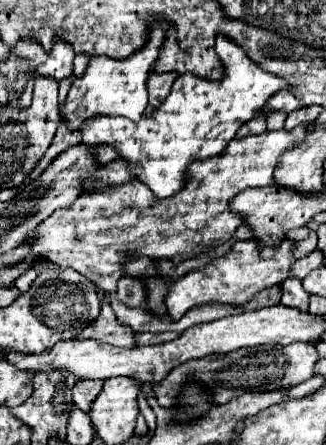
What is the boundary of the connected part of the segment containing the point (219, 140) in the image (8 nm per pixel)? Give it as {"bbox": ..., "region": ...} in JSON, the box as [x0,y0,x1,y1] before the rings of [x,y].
{"bbox":[81,35,289,199],"region":[[[219,35],[215,49],[225,65],[225,77],[221,81],[195,77],[190,73],[179,75],[169,97],[151,117],[145,117],[139,123],[121,117],[97,117],[85,121],[85,129],[81,131],[83,143],[89,147],[111,145],[129,165],[131,175],[145,183],[155,197],[165,199],[179,193],[187,185],[185,181],[189,179],[189,165],[193,161],[219,155],[227,147],[225,143],[235,137],[237,129],[261,113],[261,107],[273,93],[289,89],[285,79],[257,67],[257,63],[253,63],[241,47],[227,37]]]}

